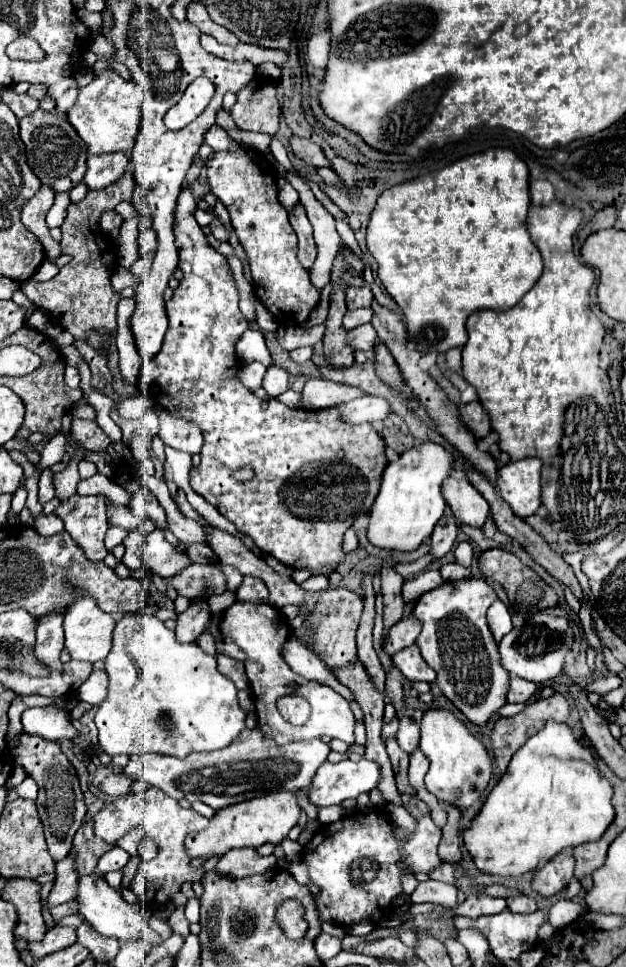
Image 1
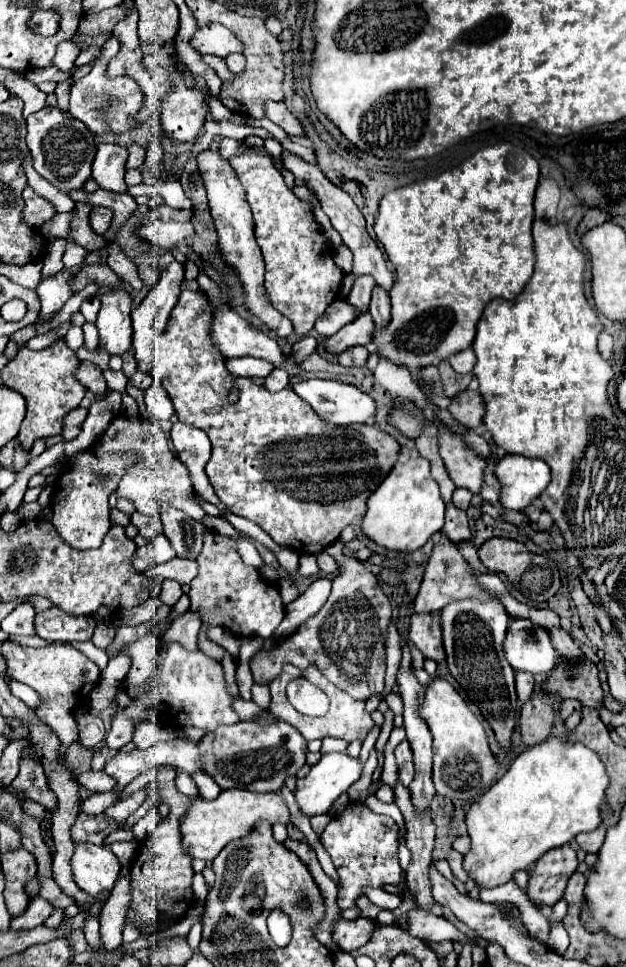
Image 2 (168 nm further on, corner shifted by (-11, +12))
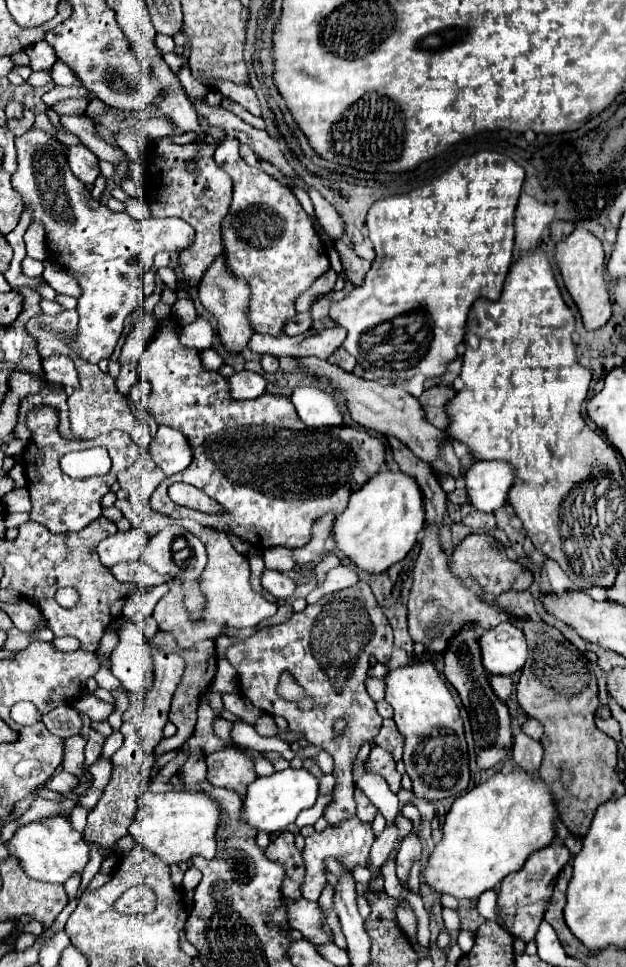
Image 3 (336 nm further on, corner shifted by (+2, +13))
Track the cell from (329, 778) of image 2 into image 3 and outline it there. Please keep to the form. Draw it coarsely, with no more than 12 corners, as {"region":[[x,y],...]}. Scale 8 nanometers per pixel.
{"region":[[304,768],[258,776],[240,820],[276,834],[318,798]]}

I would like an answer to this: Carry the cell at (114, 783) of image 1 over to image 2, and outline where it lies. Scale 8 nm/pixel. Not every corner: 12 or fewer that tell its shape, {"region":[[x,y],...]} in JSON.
{"region":[[105,771],[79,773],[81,787],[93,793],[111,791],[117,785]]}

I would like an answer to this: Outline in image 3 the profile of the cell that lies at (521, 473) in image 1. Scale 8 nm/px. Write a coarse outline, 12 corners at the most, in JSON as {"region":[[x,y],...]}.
{"region":[[474,462],[466,470],[470,506],[494,512],[514,482],[508,462]]}

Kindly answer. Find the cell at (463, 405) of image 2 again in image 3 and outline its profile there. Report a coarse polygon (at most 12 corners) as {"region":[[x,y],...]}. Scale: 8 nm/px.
{"region":[[432,386],[418,398],[424,418],[444,430],[444,404],[456,394],[452,386]]}

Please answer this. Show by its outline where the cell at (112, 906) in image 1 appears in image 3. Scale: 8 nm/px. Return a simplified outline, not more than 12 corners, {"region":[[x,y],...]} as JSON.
{"region":[[52,816],[8,842],[24,872],[64,884],[82,874],[88,846]]}

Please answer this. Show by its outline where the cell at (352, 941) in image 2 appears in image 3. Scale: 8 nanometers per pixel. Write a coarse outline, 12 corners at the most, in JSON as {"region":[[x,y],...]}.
{"region":[[282,898],[288,924],[312,944],[332,942],[318,902]]}

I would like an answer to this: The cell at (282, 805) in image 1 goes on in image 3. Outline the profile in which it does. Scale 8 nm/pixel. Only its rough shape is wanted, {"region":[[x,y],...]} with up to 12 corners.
{"region":[[144,792],[130,834],[166,864],[214,858],[216,804]]}

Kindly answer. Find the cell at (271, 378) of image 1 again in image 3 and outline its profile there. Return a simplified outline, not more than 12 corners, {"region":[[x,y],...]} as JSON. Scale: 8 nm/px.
{"region":[[248,370],[228,378],[236,400],[252,400],[264,394],[266,380]]}

